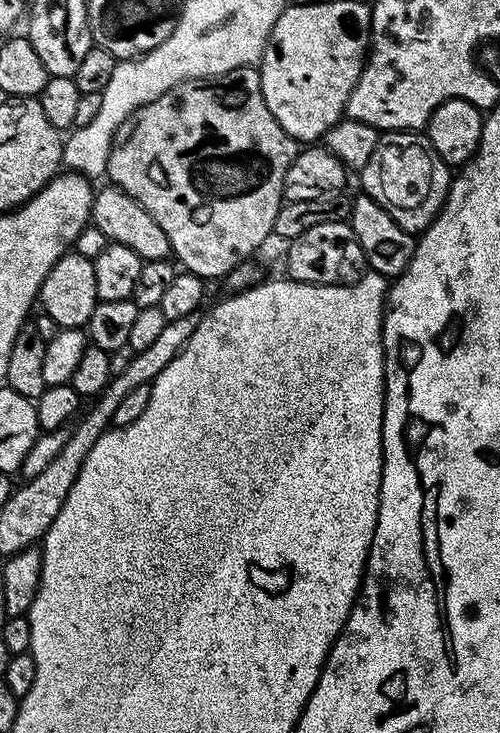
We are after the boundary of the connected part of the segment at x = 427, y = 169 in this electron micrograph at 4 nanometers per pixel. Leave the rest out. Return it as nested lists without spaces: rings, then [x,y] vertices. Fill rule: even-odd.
[[[420,130],[384,132],[378,146],[374,146],[374,154],[370,154],[370,162],[359,169],[358,176],[364,187],[361,188],[363,195],[378,202],[378,206],[382,206],[382,210],[402,226],[402,230],[413,234],[419,234],[432,225],[448,196],[448,185],[454,179],[450,165]]]

